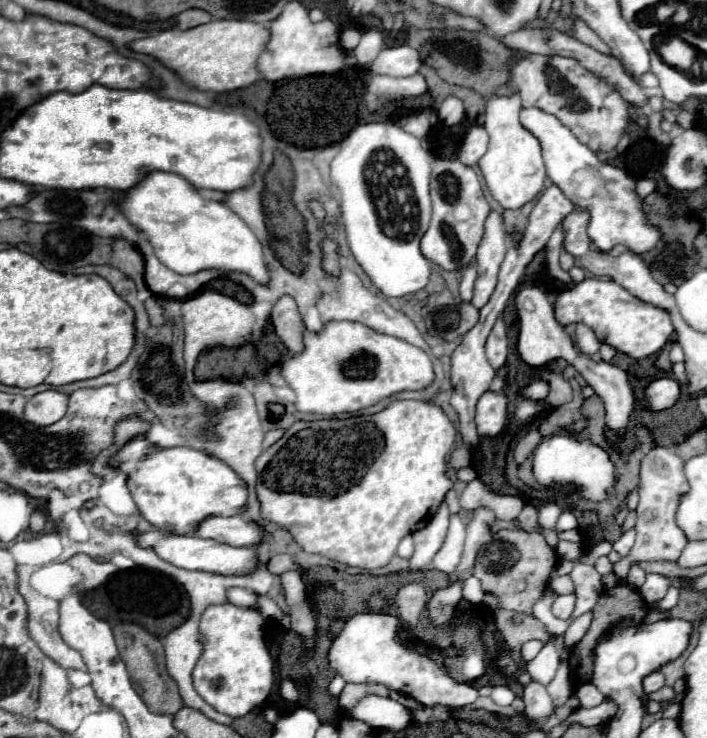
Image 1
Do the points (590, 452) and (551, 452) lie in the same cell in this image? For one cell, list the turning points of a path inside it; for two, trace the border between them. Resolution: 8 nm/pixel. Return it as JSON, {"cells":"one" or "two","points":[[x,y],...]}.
{"cells":"one","points":[[570,453]]}

